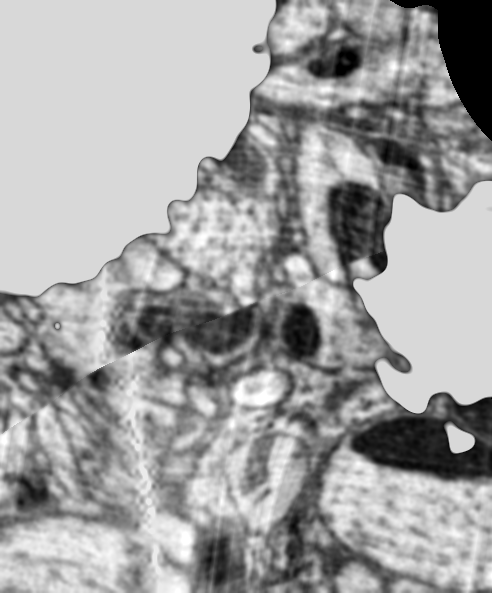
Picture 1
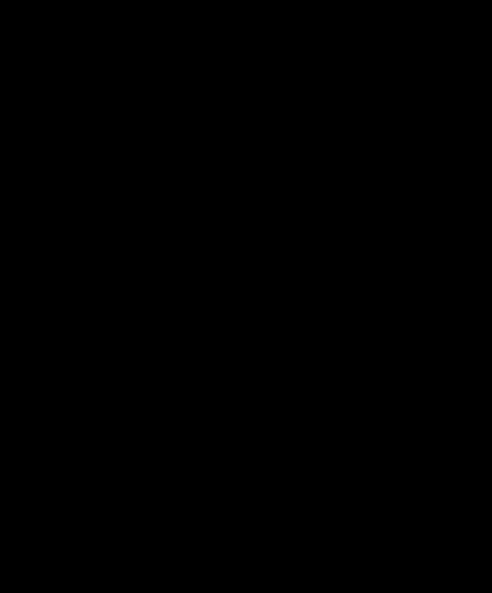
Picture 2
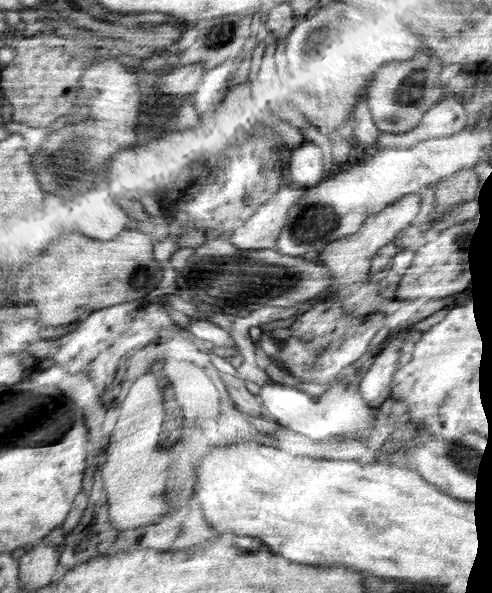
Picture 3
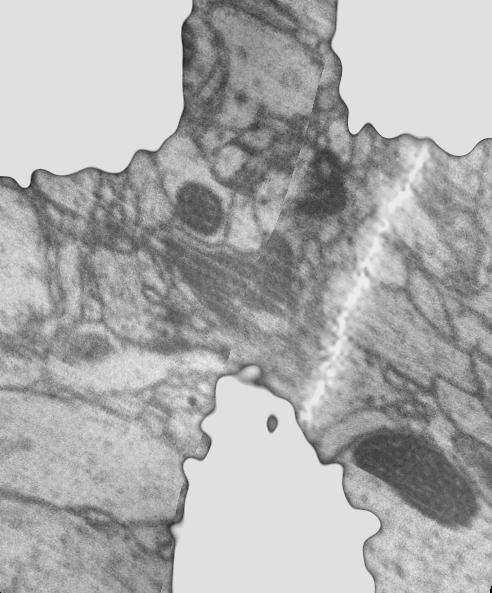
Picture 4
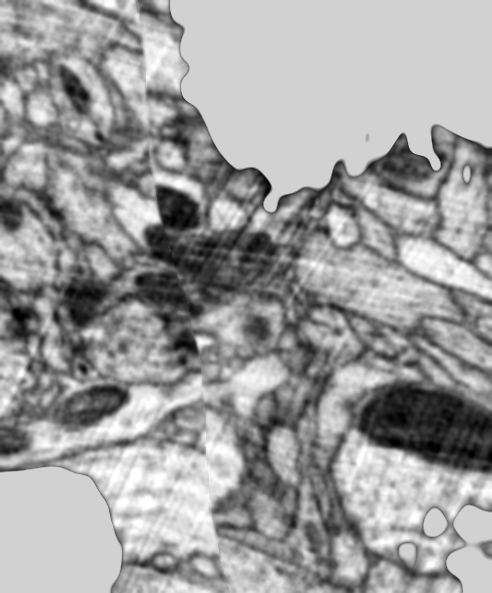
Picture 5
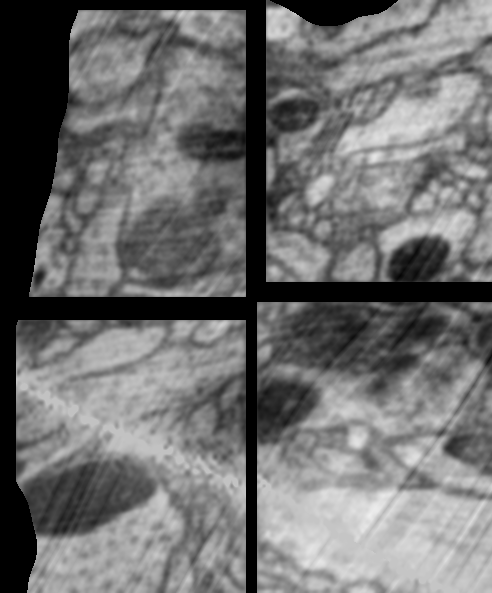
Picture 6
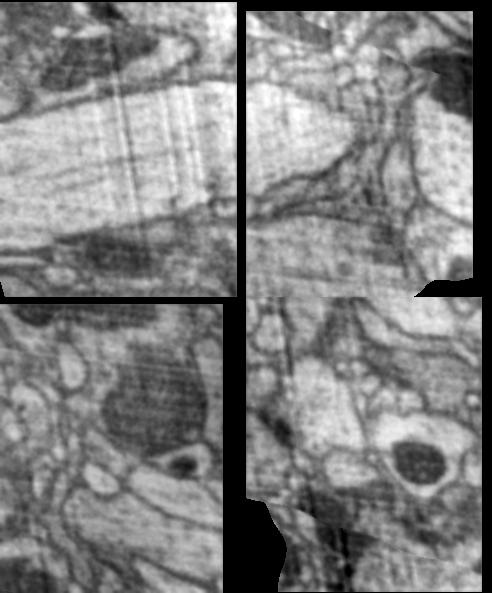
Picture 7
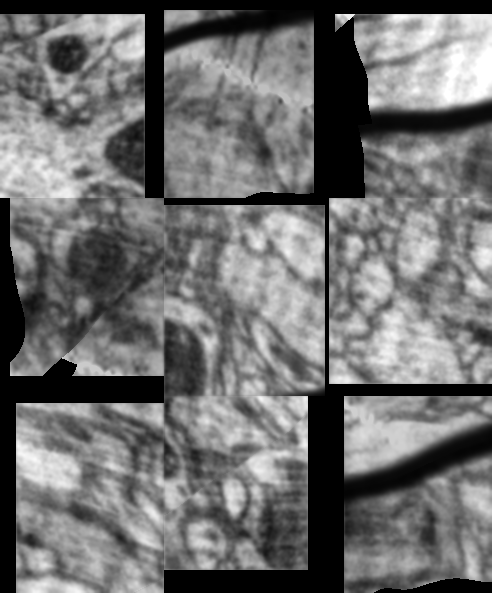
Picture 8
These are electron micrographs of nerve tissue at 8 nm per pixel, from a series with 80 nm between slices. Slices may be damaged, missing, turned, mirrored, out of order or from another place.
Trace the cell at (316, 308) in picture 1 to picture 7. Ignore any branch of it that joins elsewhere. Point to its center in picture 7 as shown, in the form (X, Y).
(125, 523)

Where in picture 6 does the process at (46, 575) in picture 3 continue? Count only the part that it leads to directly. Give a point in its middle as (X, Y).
(178, 585)

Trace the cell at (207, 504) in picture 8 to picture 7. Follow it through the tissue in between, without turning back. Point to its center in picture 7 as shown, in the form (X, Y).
(422, 308)

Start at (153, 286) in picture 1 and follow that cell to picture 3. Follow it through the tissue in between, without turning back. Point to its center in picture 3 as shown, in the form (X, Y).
(262, 231)

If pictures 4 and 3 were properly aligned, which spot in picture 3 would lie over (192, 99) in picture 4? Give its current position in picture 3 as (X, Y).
(375, 128)

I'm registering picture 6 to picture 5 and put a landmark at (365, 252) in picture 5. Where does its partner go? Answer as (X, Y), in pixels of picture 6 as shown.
(184, 349)

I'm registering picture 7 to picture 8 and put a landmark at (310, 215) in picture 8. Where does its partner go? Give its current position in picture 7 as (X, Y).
(161, 461)

